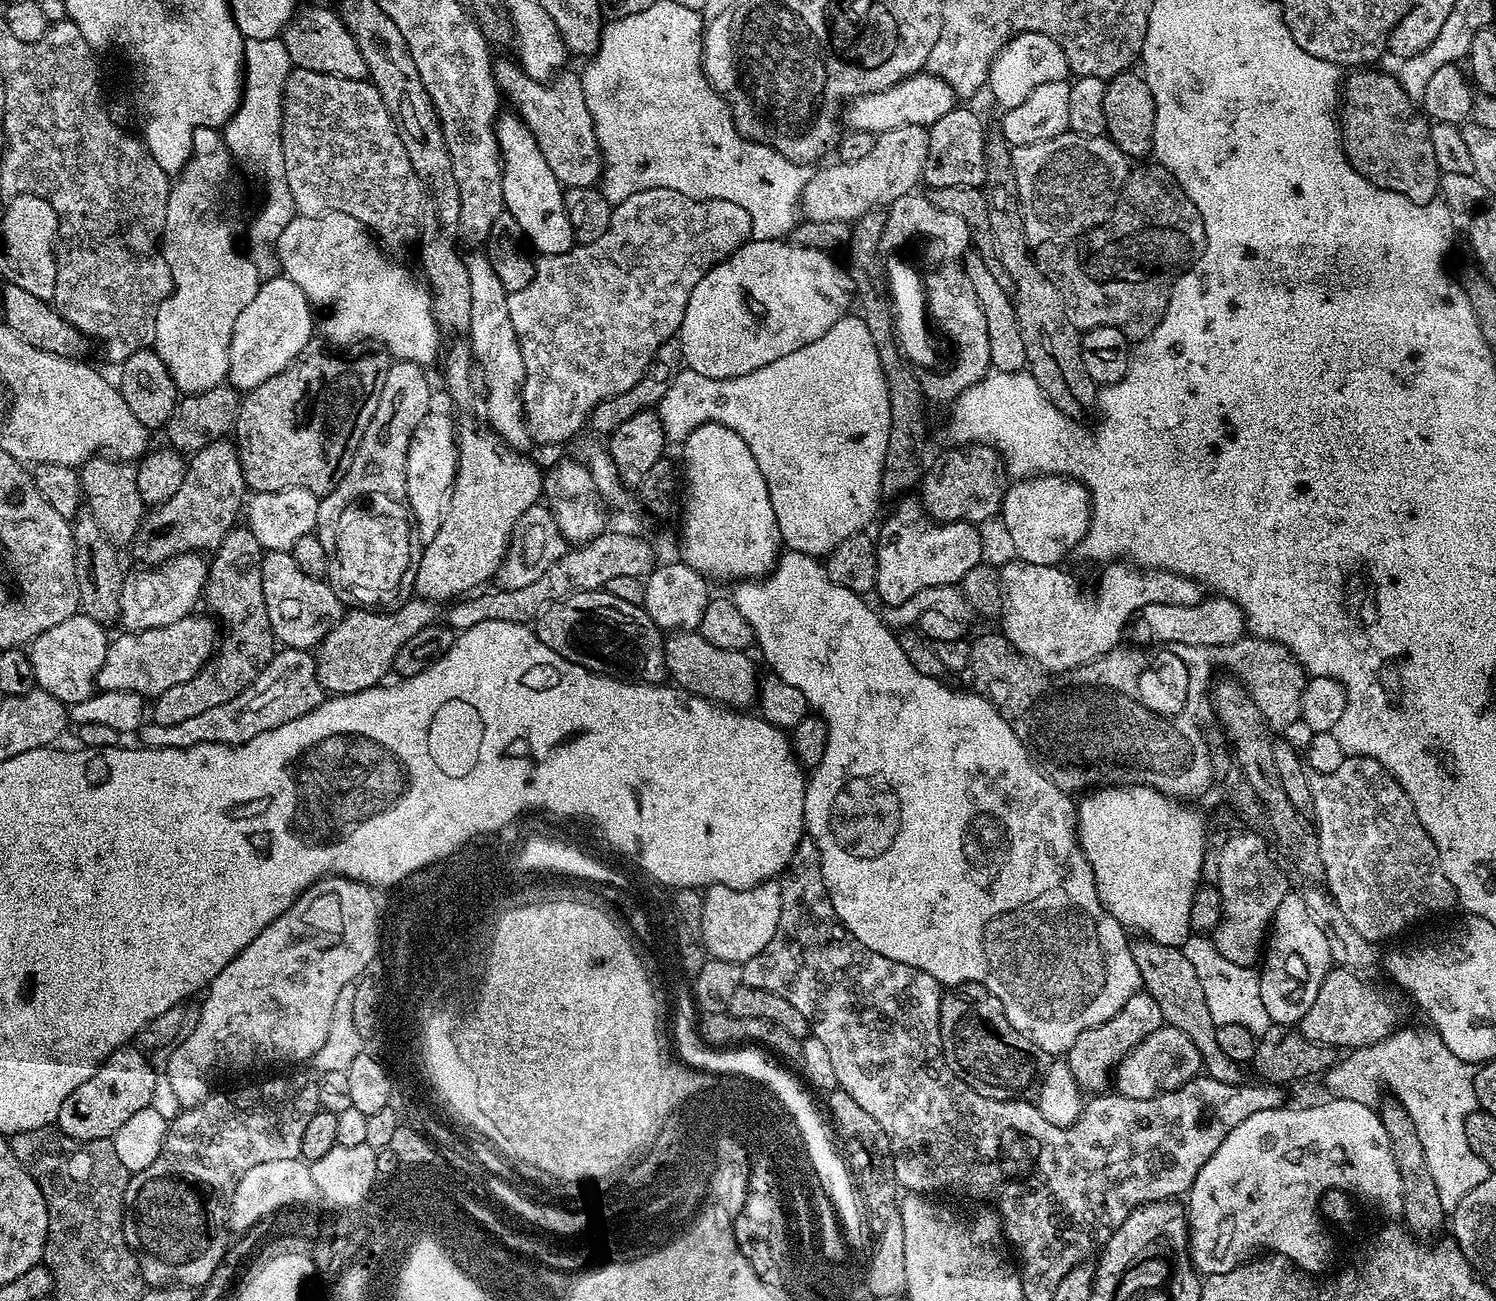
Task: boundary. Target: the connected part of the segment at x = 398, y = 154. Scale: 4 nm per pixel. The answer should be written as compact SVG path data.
M293 67L284 83L282 102L282 154L286 182L294 194L294 206L302 216L321 216L323 212L341 212L358 218L374 233L385 249L415 245L420 235L420 217L424 210L424 188L406 158L401 131L390 118L382 94L368 80L338 78L318 74L318 70Z

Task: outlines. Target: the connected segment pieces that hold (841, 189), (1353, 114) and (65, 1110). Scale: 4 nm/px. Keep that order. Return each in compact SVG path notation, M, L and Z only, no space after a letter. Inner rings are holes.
M898 126L889 132L881 132L876 136L874 146L866 158L859 162L832 162L829 168L821 172L813 171L809 175L806 186L800 195L799 211L803 219L814 222L838 222L847 220L856 221L860 216L866 215L871 208L890 206L898 198L909 195L917 183L921 183L924 175L924 163L926 162L926 150L928 149L928 128L922 126Z
M1356 70L1352 77L1342 84L1342 103L1338 108L1338 123L1344 146L1344 153L1354 170L1362 174L1374 186L1402 194L1419 204L1437 199L1440 191L1441 170L1434 158L1434 146L1430 146L1430 124L1418 111L1417 105L1402 90L1395 75L1387 76L1376 70Z
M125 1046L114 1050L100 1063L99 1070L86 1078L86 1082L82 1082L82 1086L78 1086L78 1090L66 1098L66 1102L62 1102L55 1127L72 1140L111 1140L122 1122L138 1114L138 1110L152 1106L149 1096L156 1081L156 1073L151 1059L139 1047Z

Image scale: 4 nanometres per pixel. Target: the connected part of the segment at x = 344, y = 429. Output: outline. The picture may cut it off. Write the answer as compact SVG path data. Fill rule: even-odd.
M307 344L286 370L274 374L274 378L266 378L262 386L251 389L241 399L234 443L240 453L244 483L253 493L305 488L322 498L334 490L346 470L350 470L362 434L366 434L366 426L370 426L370 418L374 418L374 410L378 410L378 398L382 398L382 386L386 386L388 353L375 350L365 356L335 356L318 344Z

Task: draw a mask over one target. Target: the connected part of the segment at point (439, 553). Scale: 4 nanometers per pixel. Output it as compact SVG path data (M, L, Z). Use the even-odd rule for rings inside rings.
M481 426L481 428L463 428L463 427L461 427L461 428L460 428L460 429L459 429L459 432L458 432L458 459L457 459L457 462L456 462L456 484L455 484L455 486L453 486L453 488L452 488L452 497L451 497L451 498L450 498L450 506L449 506L449 507L448 507L448 513L447 513L447 514L446 514L446 518L445 518L445 519L444 519L444 521L443 521L443 522L442 522L442 526L441 526L441 527L440 527L440 529L439 529L439 530L438 530L438 534L434 534L434 538L433 538L433 539L432 539L432 541L431 541L431 542L430 542L430 543L429 543L429 544L425 544L425 545L423 545L423 548L422 548L422 551L421 551L421 554L420 554L420 561L419 561L419 562L418 562L418 574L417 574L417 575L416 575L416 586L415 586L415 589L414 589L414 592L415 592L415 595L416 595L416 596L417 596L417 597L419 597L419 599L422 599L422 600L431 600L431 601L433 601L433 602L441 602L441 601L440 601L440 600L448 600L448 601L447 601L447 602L452 602L452 601L455 601L455 600L456 600L456 599L457 599L457 598L460 598L460 597L463 597L463 596L464 596L464 595L465 595L465 594L468 594L468 593L471 593L471 592L472 592L472 591L473 591L473 590L476 590L476 589L479 589L479 588L480 588L480 587L481 587L481 586L484 586L484 585L480 585L480 586L479 586L479 584L484 584L484 583L486 583L486 582L487 582L487 580L489 580L489 581L491 581L491 580L492 580L492 579L493 579L493 577L495 577L495 574L496 574L496 571L498 571L498 569L499 569L499 568L500 568L500 564L501 564L501 563L502 563L502 562L503 562L503 560L504 560L504 555L505 555L505 554L506 554L506 553L507 553L507 552L508 552L508 544L509 544L509 542L510 542L510 541L511 541L511 540L512 540L512 538L513 538L513 535L514 535L514 533L515 533L515 532L516 532L516 531L517 531L517 528L518 528L518 525L519 525L519 522L520 522L520 516L521 516L521 515L522 515L522 514L526 514L526 510L530 510L530 506L534 506L534 505L535 505L535 504L536 504L536 503L538 503L538 501L539 501L539 500L540 500L540 499L541 499L541 496L542 496L542 493L543 493L543 490L544 490L544 477L543 477L543 475L542 475L542 468L541 468L541 470L540 470L540 468L539 468L539 466L538 466L538 465L536 465L536 464L535 464L535 462L534 462L534 461L532 461L532 460L527 460L527 458L526 458L526 457L528 457L528 456L527 456L527 455L524 455L524 454L521 454L521 453L520 453L520 452L519 452L519 451L513 451L513 450L510 450L510 449L509 449L509 447L508 447L508 446L507 446L507 445L506 445L506 444L505 444L505 443L504 443L504 441L503 441L503 440L501 440L501 439L500 439L500 437L498 437L498 436L497 436L497 435L496 435L496 433L495 433L495 432L493 432L493 431L491 431L491 430L489 430L489 429L488 429L488 428L487 428L487 427L484 427L484 426Z

